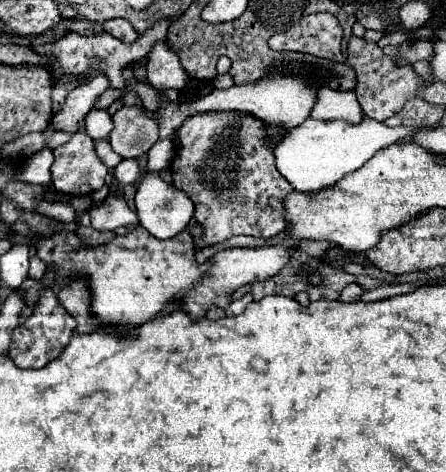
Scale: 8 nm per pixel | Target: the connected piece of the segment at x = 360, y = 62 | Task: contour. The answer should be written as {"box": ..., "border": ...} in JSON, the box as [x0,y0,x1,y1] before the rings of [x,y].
{"box":[347,37,423,121],"border":[[[351,37],[349,39],[349,49],[347,49],[349,57],[347,57],[347,63],[355,69],[355,75],[357,75],[357,87],[355,87],[355,93],[363,113],[367,117],[373,117],[375,121],[383,121],[395,113],[401,111],[401,107],[411,99],[415,97],[417,93],[417,87],[423,83],[421,77],[413,71],[411,64],[395,65],[391,57],[387,57],[379,47],[377,43],[371,43],[371,41],[365,41],[363,37]]]}

